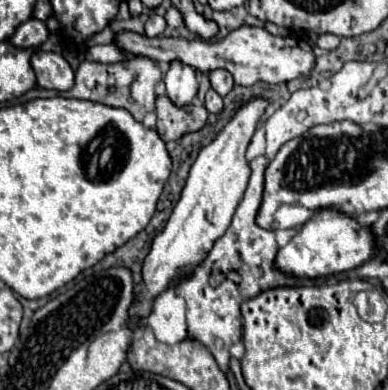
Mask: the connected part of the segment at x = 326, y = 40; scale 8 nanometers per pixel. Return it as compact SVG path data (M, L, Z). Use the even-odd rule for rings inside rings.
M321 34L317 38L317 46L323 48L323 50L333 50L333 48L339 46L339 42L341 42L341 38L335 36L335 34Z

